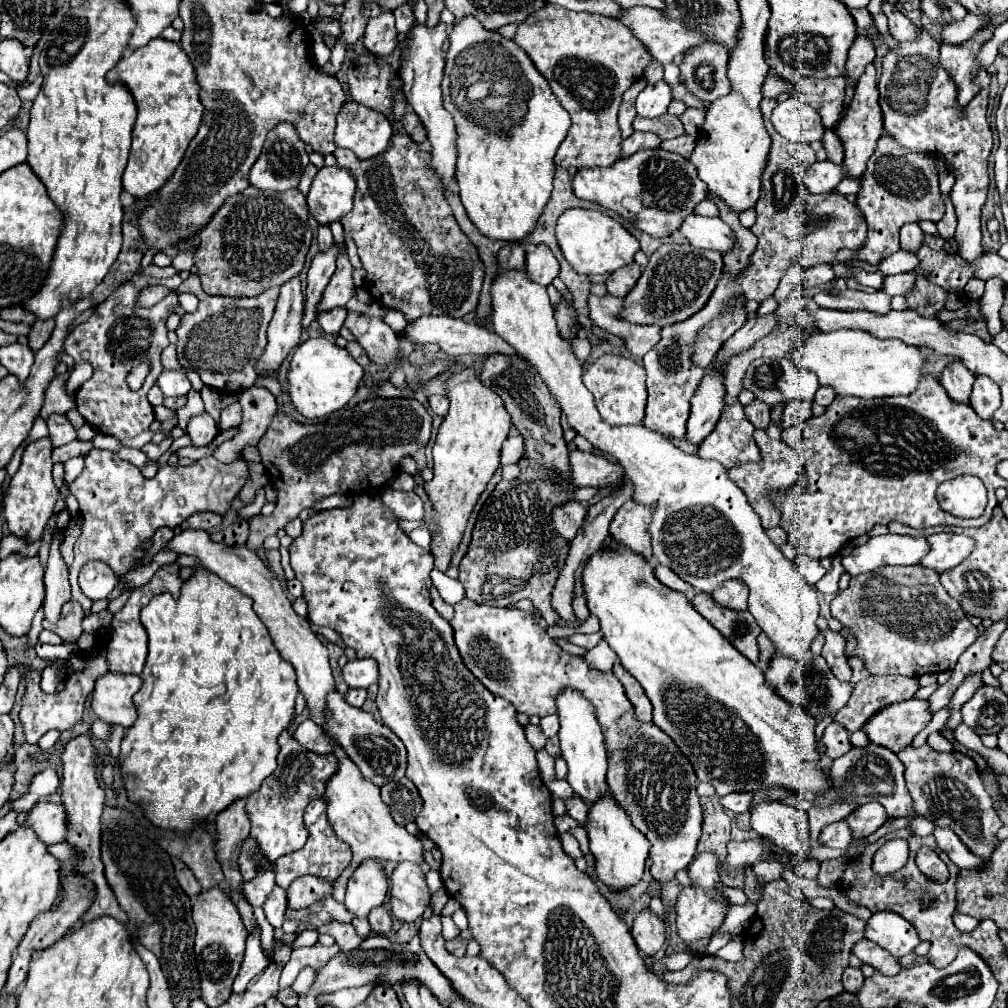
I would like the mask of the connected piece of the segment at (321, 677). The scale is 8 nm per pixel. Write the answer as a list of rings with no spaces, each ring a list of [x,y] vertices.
[[[186,529],[178,535],[174,535],[166,545],[164,551],[174,551],[174,553],[184,553],[196,557],[204,567],[208,567],[212,573],[216,573],[220,579],[230,583],[232,587],[240,589],[244,595],[254,599],[254,611],[260,617],[260,621],[268,627],[270,637],[280,651],[280,655],[296,669],[298,675],[298,689],[306,699],[306,709],[310,711],[310,719],[324,727],[328,721],[328,709],[326,709],[326,697],[328,693],[336,691],[334,685],[334,675],[328,659],[328,649],[326,645],[314,635],[310,623],[302,617],[296,615],[292,609],[292,601],[288,599],[286,591],[280,587],[278,579],[272,575],[272,571],[262,563],[262,559],[250,551],[246,545],[238,547],[238,551],[230,545],[224,543],[214,543],[206,531],[200,529]]]

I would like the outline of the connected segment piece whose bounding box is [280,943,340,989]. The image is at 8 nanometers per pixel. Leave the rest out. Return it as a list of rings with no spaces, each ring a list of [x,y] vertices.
[[[316,943],[312,947],[302,947],[292,951],[290,961],[284,965],[282,975],[280,975],[280,989],[288,989],[292,987],[292,983],[296,981],[298,973],[304,967],[312,967],[312,969],[320,969],[320,965],[324,965],[324,961],[330,961],[336,953],[340,951],[340,947],[334,943],[330,947]]]

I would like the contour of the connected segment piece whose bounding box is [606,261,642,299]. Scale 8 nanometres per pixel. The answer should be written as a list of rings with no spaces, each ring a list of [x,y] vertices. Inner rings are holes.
[[[630,263],[618,271],[614,271],[612,275],[608,275],[606,279],[606,287],[608,287],[608,293],[614,295],[614,297],[626,297],[632,287],[636,285],[636,281],[640,279],[640,273],[642,273],[642,267],[638,263]]]

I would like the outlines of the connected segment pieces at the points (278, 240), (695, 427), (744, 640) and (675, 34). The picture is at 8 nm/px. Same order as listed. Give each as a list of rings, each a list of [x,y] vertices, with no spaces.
[[[246,187],[236,197],[226,199],[226,203],[218,209],[210,223],[200,231],[200,247],[194,261],[202,287],[208,295],[222,297],[254,297],[268,287],[278,287],[302,271],[310,239],[312,231],[308,225],[308,205],[306,197],[298,189],[276,193]]]
[[[712,365],[708,369],[710,371],[704,373],[700,387],[690,401],[690,417],[686,425],[686,441],[696,447],[700,445],[700,441],[704,441],[704,437],[708,437],[708,433],[712,433],[724,409],[722,373],[712,373]]]
[[[698,593],[692,603],[698,609],[698,613],[704,619],[708,619],[746,659],[750,659],[752,663],[760,661],[760,649],[756,645],[760,627],[748,611],[724,609],[716,605],[706,593]]]
[[[620,9],[618,19],[650,49],[652,57],[660,65],[672,63],[678,53],[684,53],[688,47],[706,41],[700,31],[692,31],[684,27],[680,21],[666,19],[656,9]]]

